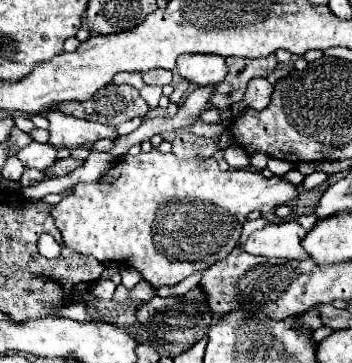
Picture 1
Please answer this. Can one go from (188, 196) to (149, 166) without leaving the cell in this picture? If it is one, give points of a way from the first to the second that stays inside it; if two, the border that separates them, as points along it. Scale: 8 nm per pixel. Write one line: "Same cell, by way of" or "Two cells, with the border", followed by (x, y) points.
Same cell, by way of (178, 180)

